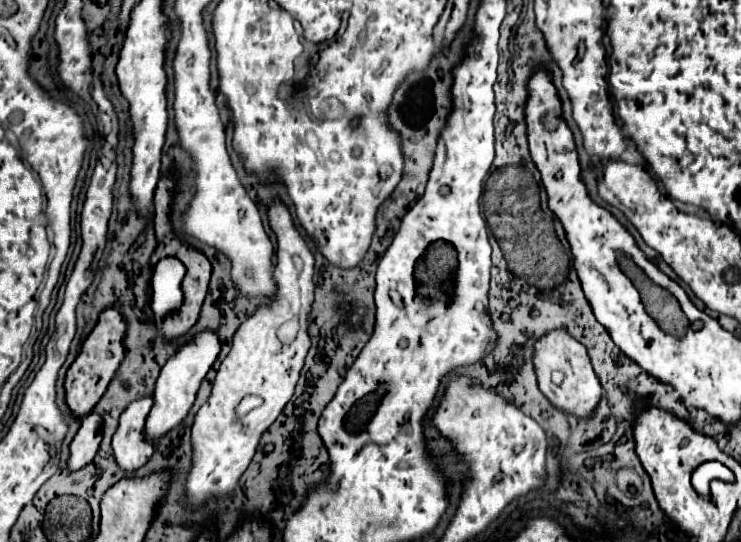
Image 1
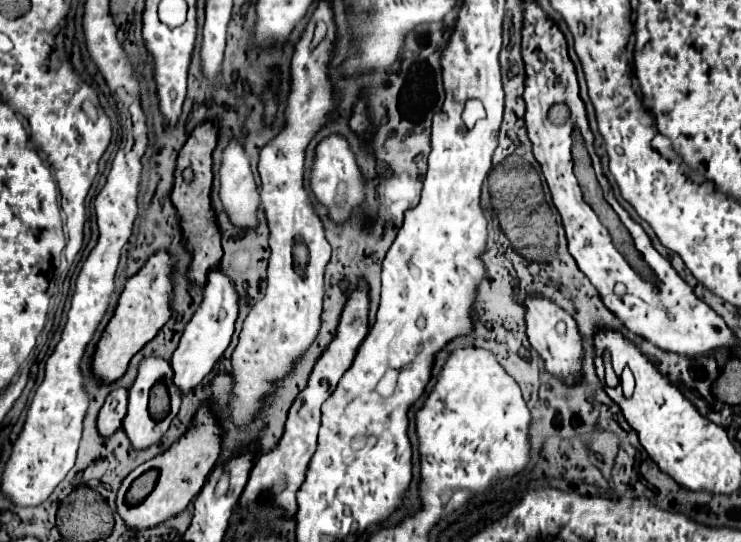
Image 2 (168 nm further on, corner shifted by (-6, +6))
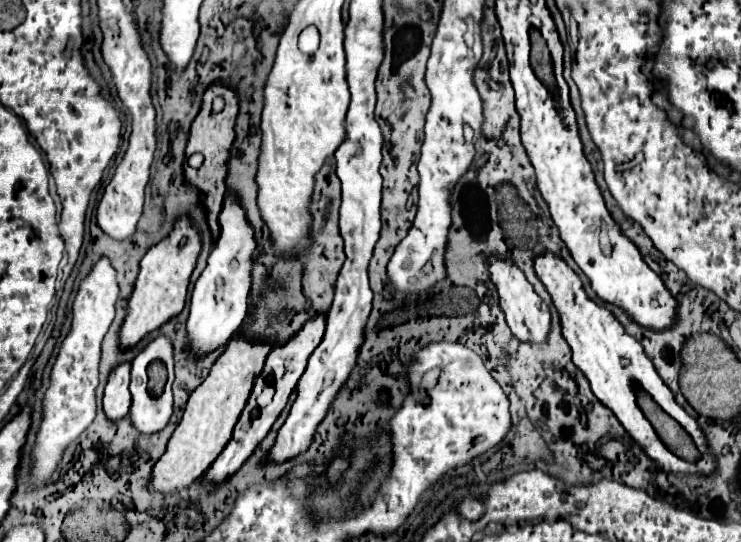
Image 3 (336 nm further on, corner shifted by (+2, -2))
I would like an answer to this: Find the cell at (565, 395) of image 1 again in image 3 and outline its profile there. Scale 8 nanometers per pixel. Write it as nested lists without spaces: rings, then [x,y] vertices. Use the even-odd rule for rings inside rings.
[[[490,257],[490,279],[498,289],[500,307],[504,311],[504,315],[506,315],[506,323],[512,329],[514,337],[518,341],[522,341],[522,343],[534,343],[534,345],[546,343],[548,331],[550,331],[550,309],[534,293],[532,285],[526,281],[524,273],[516,265],[506,261],[504,257]]]

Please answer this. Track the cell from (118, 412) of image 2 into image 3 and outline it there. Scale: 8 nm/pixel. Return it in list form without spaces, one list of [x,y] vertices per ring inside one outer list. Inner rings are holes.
[[[130,363],[116,367],[104,389],[104,413],[108,421],[118,421],[128,415],[130,409]]]

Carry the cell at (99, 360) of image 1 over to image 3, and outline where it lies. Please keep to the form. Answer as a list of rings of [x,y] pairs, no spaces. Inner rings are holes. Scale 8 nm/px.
[[[182,217],[176,221],[172,233],[160,243],[152,245],[140,261],[140,275],[134,283],[132,295],[126,305],[126,317],[118,331],[118,347],[130,349],[138,345],[148,333],[160,329],[164,323],[172,321],[182,309],[186,301],[186,289],[196,265],[196,257],[200,253],[200,235],[194,225]]]

